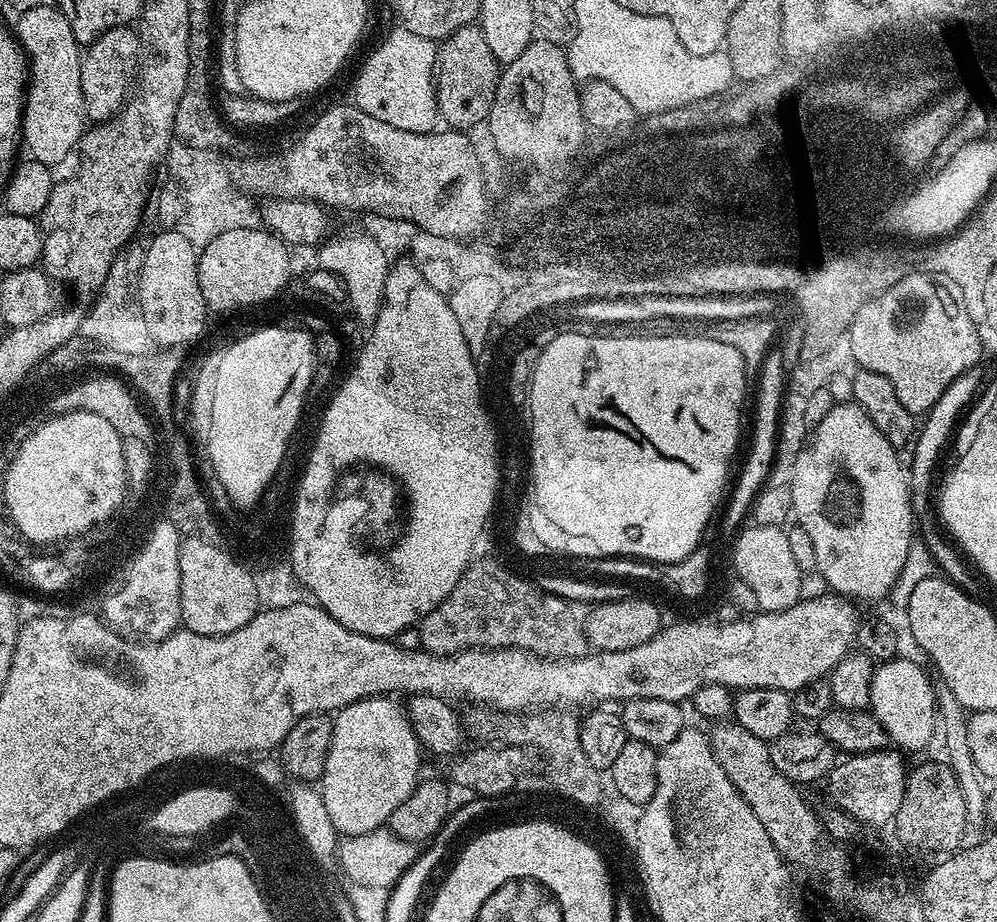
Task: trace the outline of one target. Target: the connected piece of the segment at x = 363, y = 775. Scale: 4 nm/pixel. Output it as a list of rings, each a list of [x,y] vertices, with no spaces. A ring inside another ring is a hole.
[[[390,696],[355,700],[333,717],[330,750],[320,793],[339,835],[357,836],[383,827],[420,782],[422,745],[405,707]]]

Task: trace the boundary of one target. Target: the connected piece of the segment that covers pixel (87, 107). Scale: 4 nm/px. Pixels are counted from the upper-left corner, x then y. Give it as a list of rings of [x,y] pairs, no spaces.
[[[132,26],[106,30],[106,34],[102,34],[83,49],[80,58],[82,98],[84,114],[89,121],[112,120],[124,107],[138,75],[141,51],[140,33]]]

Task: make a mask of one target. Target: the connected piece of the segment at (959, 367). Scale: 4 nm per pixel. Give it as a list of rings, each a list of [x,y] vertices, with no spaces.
[[[914,270],[909,276],[908,273],[901,275],[885,292],[865,299],[860,305],[856,317],[852,316],[850,320],[851,359],[857,360],[860,368],[882,374],[882,378],[890,378],[890,386],[894,386],[894,394],[898,394],[898,402],[902,402],[902,406],[913,414],[927,414],[959,375],[981,363],[981,333],[976,330],[977,321],[964,307],[959,286],[950,280]]]

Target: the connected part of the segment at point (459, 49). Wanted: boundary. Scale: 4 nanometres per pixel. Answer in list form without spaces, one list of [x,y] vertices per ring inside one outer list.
[[[479,23],[463,25],[443,39],[436,53],[434,84],[440,90],[444,114],[453,124],[472,124],[485,113],[490,113],[501,71],[502,65],[494,58]]]

